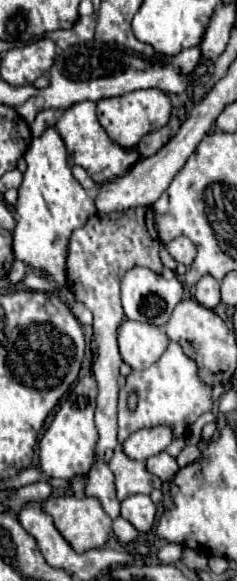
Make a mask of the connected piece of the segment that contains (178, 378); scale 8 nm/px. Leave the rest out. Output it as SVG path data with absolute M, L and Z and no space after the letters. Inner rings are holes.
M170 342L168 350L160 356L156 364L152 364L146 370L134 370L126 376L126 384L120 390L118 402L118 442L122 444L122 440L138 428L150 426L170 426L176 434L186 434L188 426L194 424L200 414L212 412L212 406L212 388L208 388L208 384L200 380L196 362L184 354L178 342ZM130 390L138 392L138 406L134 412L130 412L126 406Z

